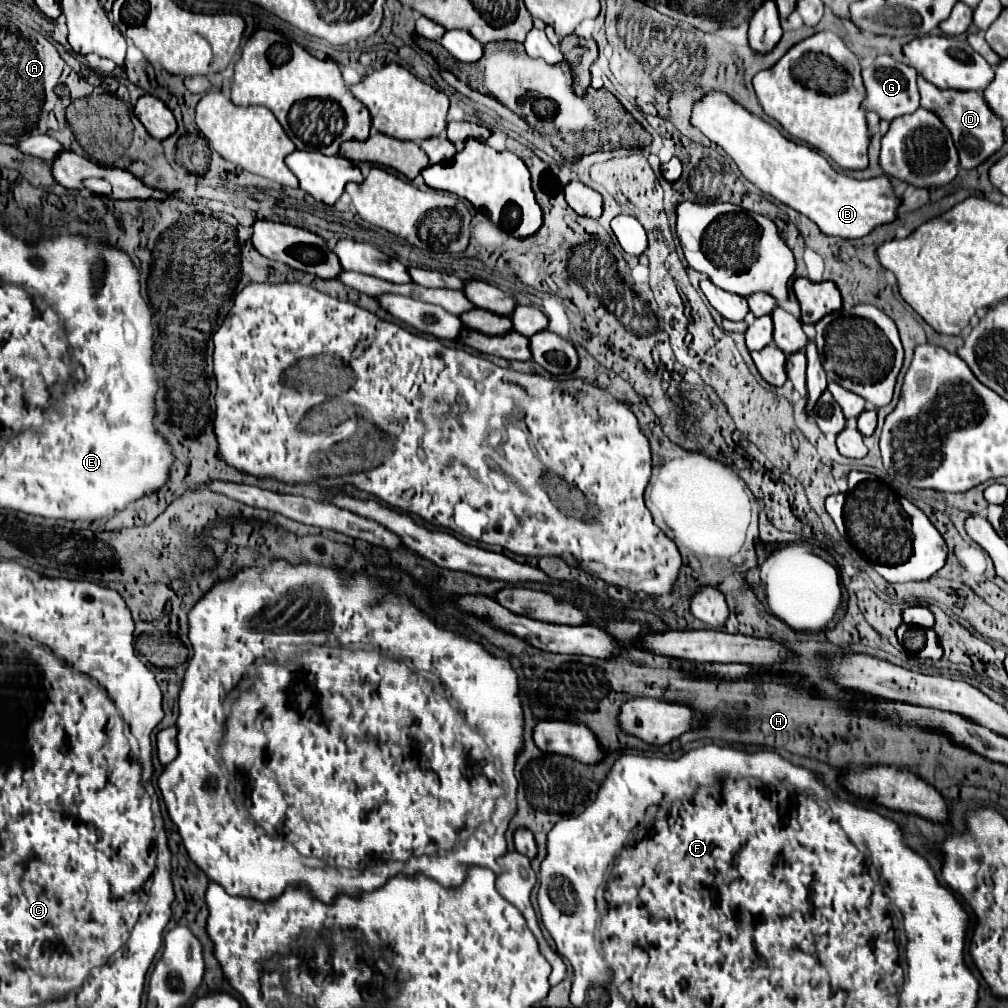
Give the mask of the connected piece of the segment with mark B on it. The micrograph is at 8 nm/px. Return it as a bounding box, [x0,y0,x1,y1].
[691,93,901,239]

